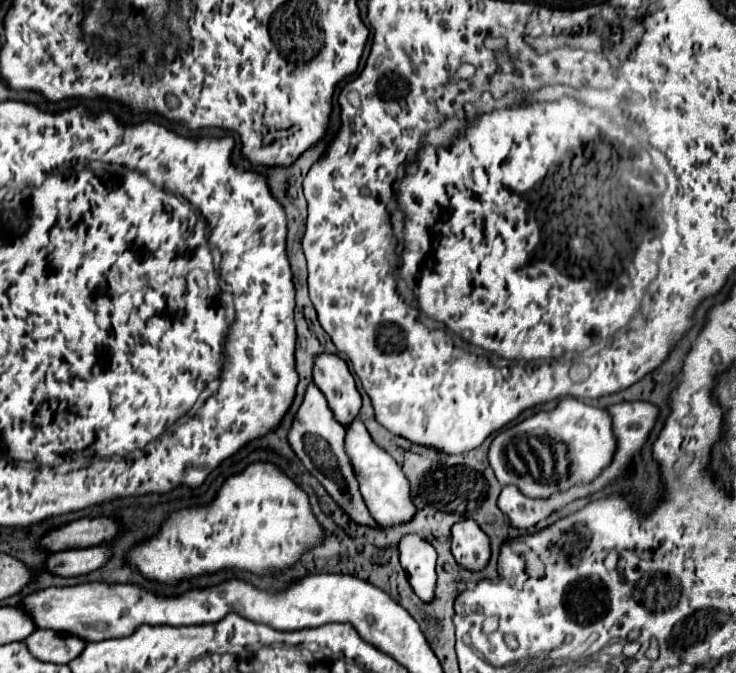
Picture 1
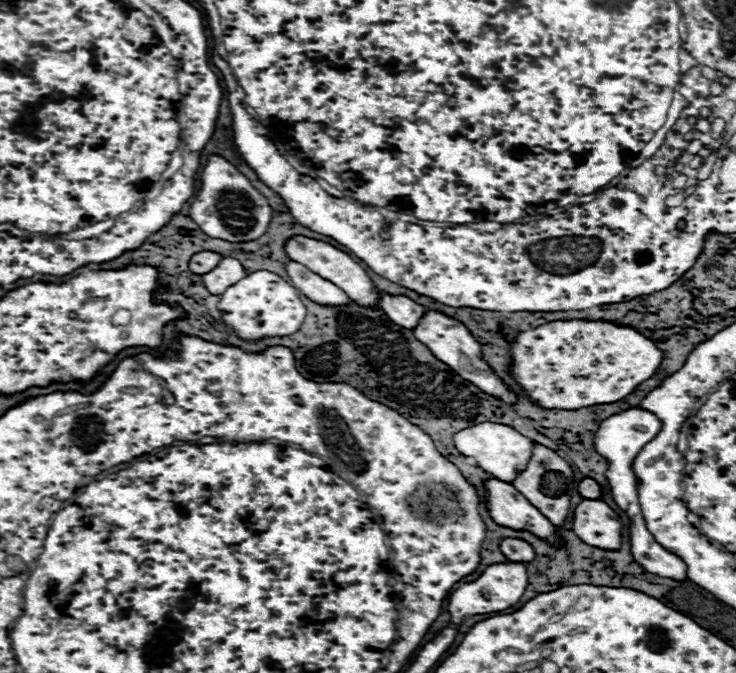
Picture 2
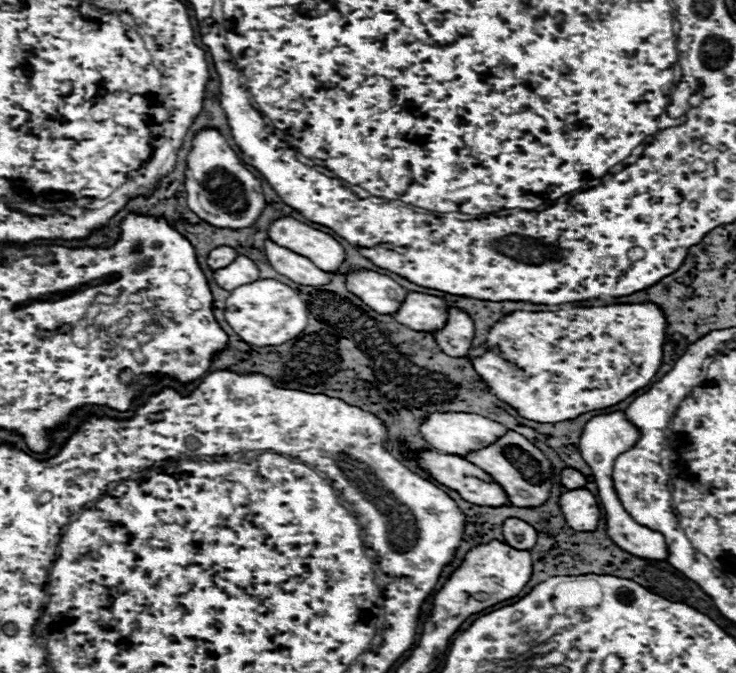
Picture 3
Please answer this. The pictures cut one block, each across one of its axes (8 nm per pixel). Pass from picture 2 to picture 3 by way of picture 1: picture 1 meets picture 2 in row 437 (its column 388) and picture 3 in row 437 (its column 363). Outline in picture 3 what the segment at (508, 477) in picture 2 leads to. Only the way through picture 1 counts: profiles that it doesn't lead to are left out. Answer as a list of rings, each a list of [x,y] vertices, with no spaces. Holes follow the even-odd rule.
[[[426,412],[424,422],[420,424],[418,430],[424,436],[424,440],[428,440],[436,450],[464,456],[468,450],[476,450],[476,448],[480,448],[484,444],[490,444],[492,440],[496,440],[496,436],[502,436],[508,428],[498,424],[498,422],[494,422],[494,420],[478,416],[478,414],[466,414],[466,412]]]

